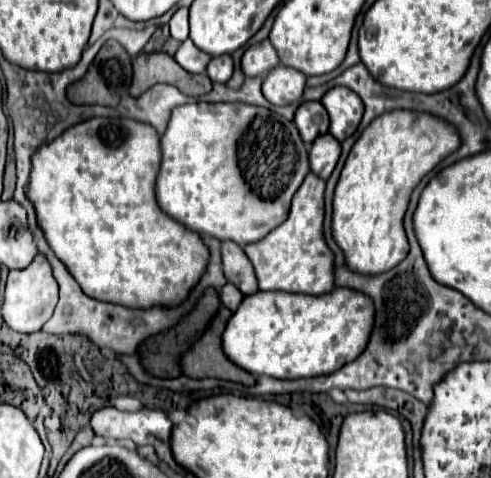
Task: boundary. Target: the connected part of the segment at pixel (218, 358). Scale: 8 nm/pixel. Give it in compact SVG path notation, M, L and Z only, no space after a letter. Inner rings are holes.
M222 306L216 312L216 316L212 318L206 332L200 336L200 340L196 340L192 344L192 348L180 356L180 368L182 368L184 376L194 378L194 380L200 380L200 378L222 380L224 378L228 382L254 386L256 378L244 370L238 370L238 366L234 368L234 364L230 360L226 360L226 356L220 350L220 336L224 332L224 326L226 326L230 314L232 312Z

